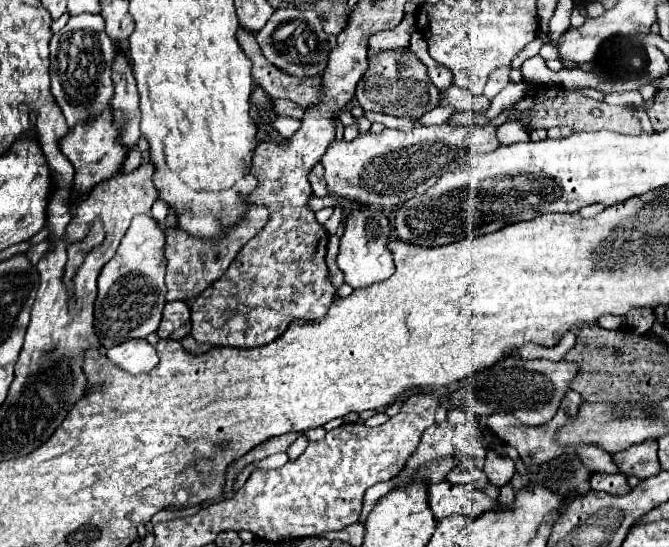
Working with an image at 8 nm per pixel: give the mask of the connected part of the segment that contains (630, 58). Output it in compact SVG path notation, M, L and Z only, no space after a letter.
M631 36L609 38L595 54L595 74L607 80L643 78L647 64L645 46Z

